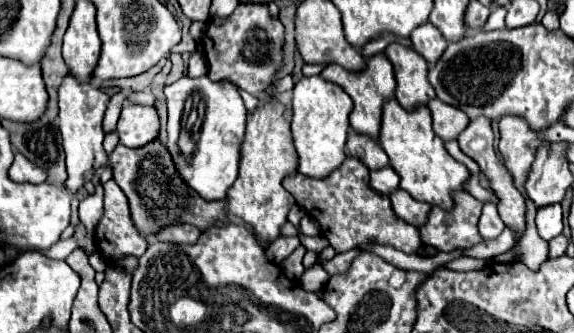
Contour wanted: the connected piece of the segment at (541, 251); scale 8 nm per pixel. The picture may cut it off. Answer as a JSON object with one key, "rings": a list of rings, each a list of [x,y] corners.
{"rings":[[[527,200],[527,236],[523,236],[523,264],[529,270],[539,270],[547,258],[547,242],[539,240],[535,228],[535,206]]]}

